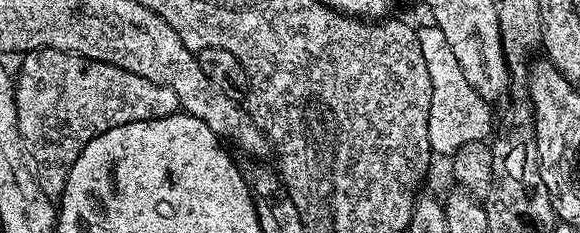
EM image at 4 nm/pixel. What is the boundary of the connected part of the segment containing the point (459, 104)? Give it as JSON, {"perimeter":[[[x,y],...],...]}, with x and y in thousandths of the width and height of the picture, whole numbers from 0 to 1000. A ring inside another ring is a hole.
{"perimeter":[[[734,103],[717,124],[726,232],[740,305],[743,369],[740,472],[740,601],[745,657],[767,678],[779,674],[802,618],[838,605],[850,558],[852,485],[848,455],[828,412],[802,343],[788,240],[776,219],[767,155],[748,103]]]}

